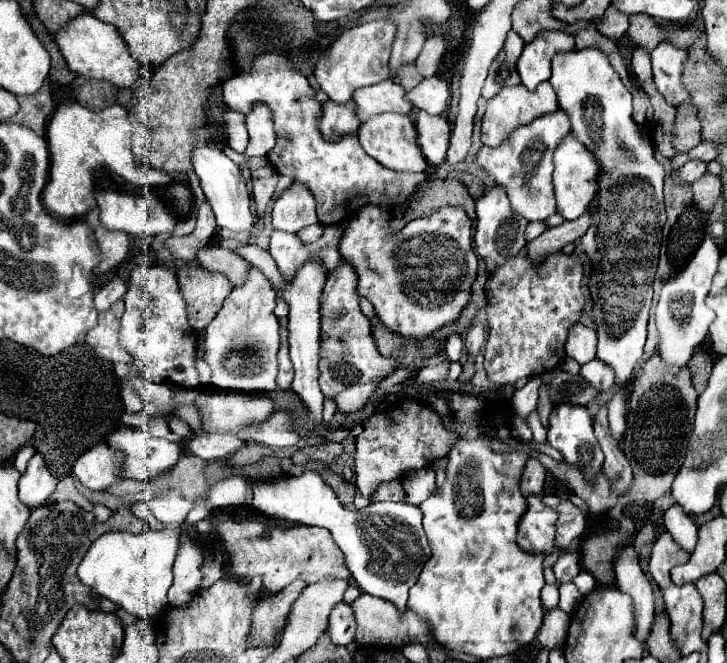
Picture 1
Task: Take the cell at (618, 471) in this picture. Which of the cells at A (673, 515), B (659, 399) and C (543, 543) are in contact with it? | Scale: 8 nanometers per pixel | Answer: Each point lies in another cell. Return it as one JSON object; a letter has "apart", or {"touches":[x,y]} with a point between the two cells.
{"A":"apart","B":{"touches":[630,465]},"C":"apart"}

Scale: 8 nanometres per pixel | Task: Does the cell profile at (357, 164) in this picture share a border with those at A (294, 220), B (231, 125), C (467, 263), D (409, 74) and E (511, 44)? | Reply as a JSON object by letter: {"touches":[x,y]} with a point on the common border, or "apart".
{"A":{"touches":[310,193]},"B":{"touches":[235,110]},"C":{"touches":[361,207]},"D":"apart","E":"apart"}

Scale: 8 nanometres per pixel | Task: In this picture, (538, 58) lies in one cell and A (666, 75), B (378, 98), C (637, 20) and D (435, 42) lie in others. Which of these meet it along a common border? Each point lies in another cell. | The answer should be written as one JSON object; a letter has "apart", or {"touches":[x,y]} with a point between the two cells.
{"A":"apart","B":"apart","C":"apart","D":"apart"}

